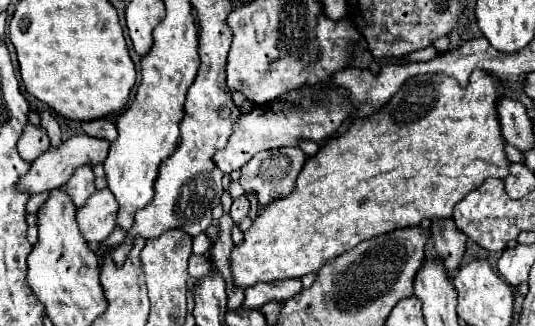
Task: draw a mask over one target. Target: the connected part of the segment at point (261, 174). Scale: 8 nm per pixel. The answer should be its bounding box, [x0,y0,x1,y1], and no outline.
[239,148,307,206]

